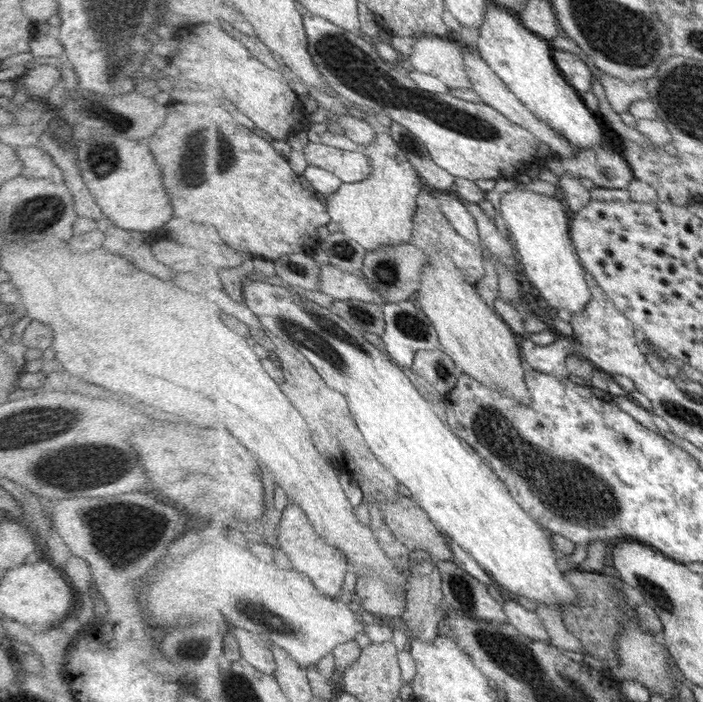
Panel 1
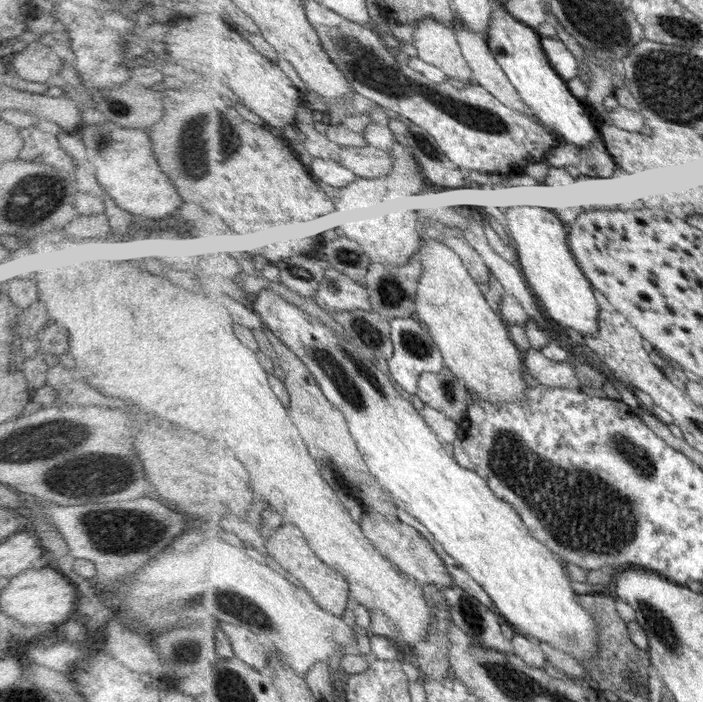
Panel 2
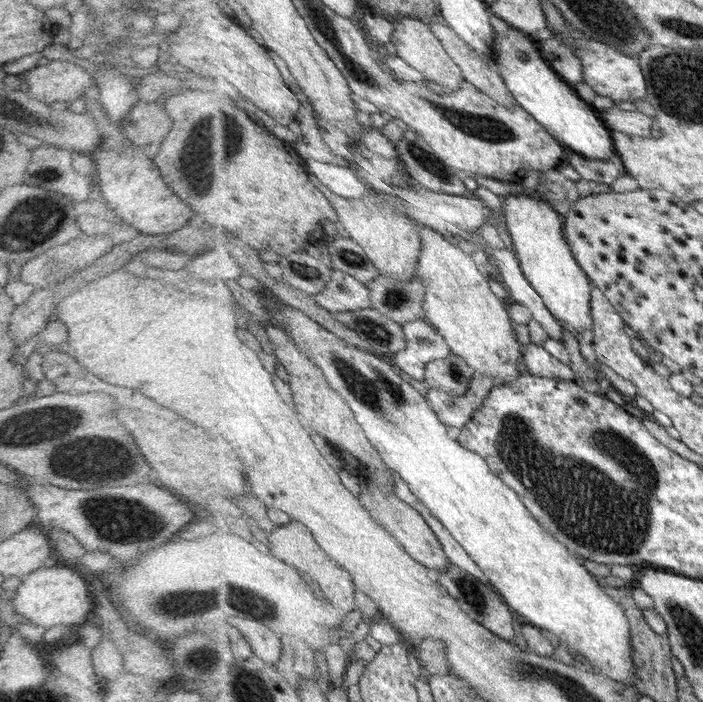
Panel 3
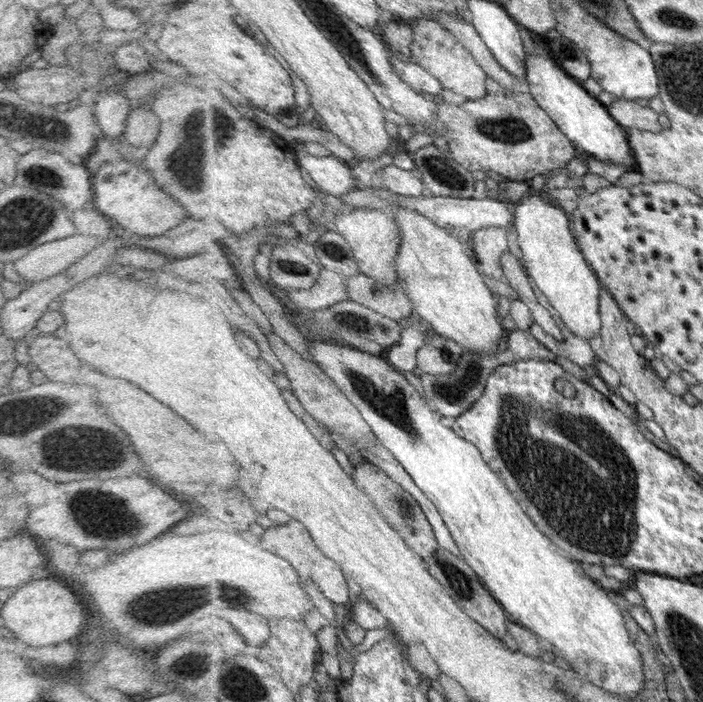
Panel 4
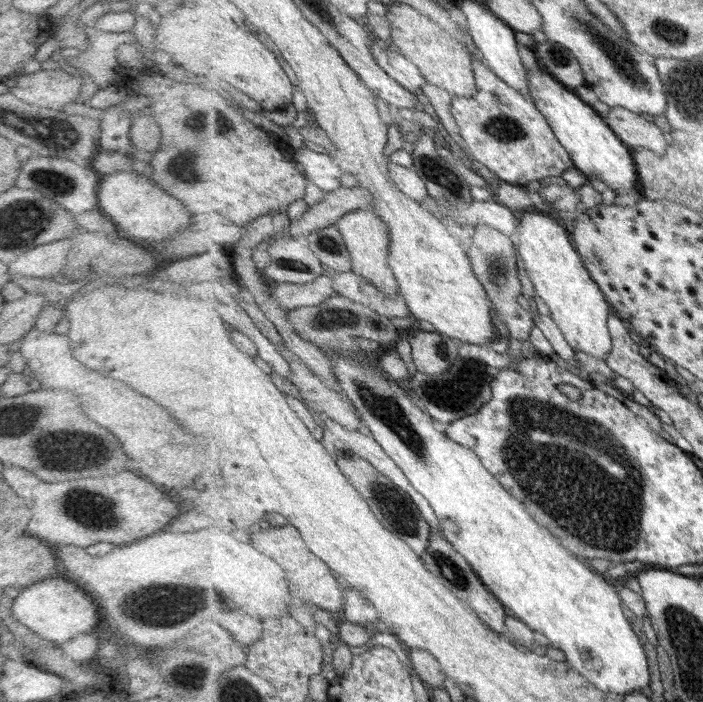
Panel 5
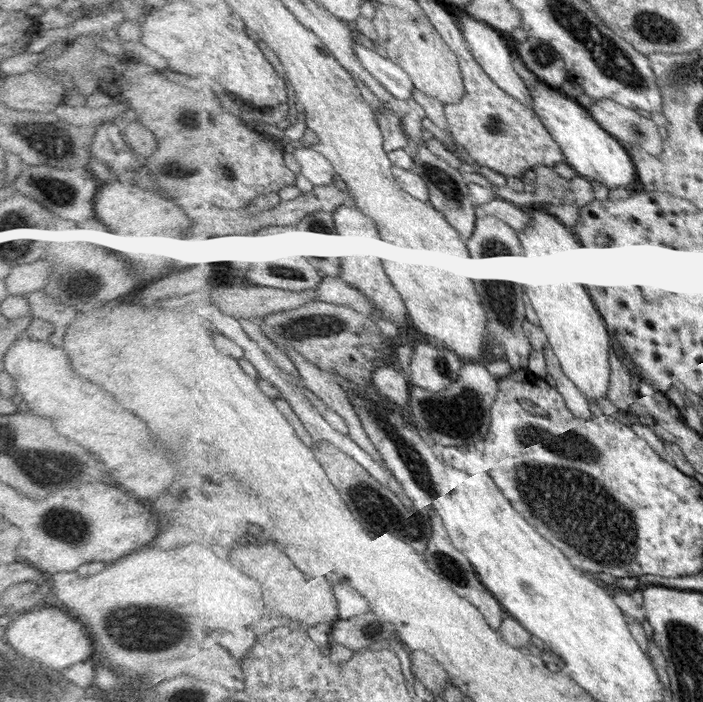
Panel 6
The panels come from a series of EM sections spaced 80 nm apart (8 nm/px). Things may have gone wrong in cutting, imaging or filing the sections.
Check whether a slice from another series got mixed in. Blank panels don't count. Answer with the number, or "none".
none

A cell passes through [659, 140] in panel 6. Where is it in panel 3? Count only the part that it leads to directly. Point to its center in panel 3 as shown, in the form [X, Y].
[638, 124]

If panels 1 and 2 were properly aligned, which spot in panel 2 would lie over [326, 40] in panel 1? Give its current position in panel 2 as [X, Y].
[333, 35]

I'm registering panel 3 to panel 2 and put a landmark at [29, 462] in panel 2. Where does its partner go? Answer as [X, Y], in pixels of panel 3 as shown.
[36, 448]

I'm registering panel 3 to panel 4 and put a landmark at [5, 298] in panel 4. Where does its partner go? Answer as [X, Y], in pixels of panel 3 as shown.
[12, 305]

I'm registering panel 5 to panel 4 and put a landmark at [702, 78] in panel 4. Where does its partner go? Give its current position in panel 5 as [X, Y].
[701, 90]

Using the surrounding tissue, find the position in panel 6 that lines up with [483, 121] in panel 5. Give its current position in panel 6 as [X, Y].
[473, 120]

